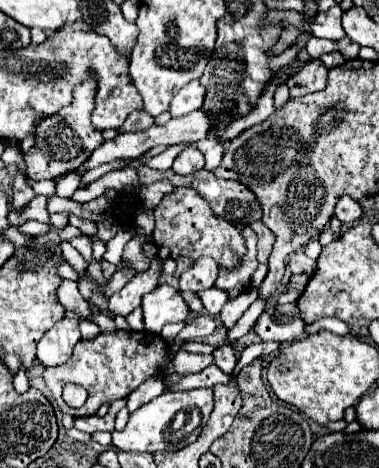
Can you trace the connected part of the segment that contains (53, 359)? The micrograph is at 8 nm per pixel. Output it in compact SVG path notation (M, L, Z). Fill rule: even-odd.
M63 318L49 330L37 344L37 360L41 366L61 366L71 358L73 346L81 340L79 322L75 318Z

